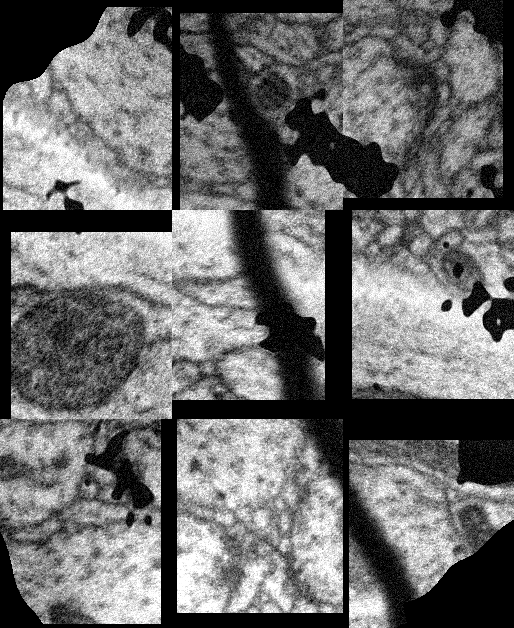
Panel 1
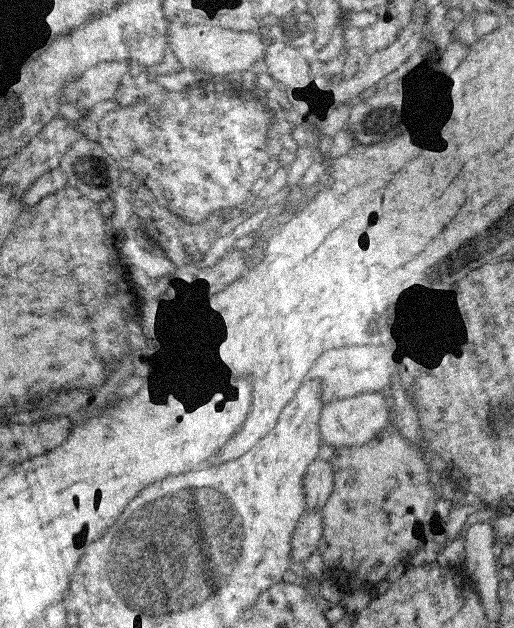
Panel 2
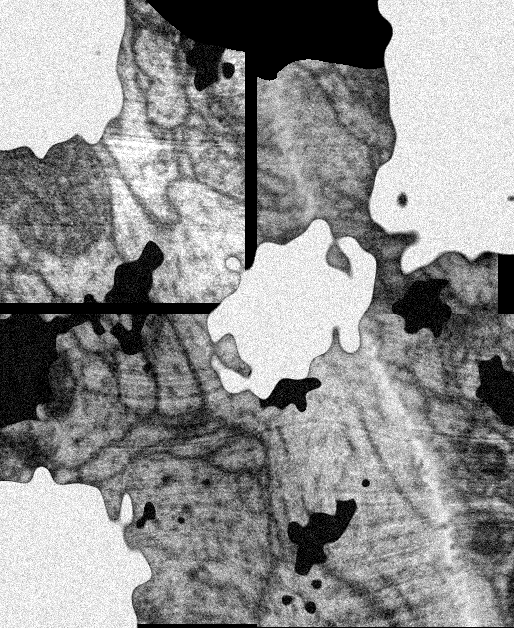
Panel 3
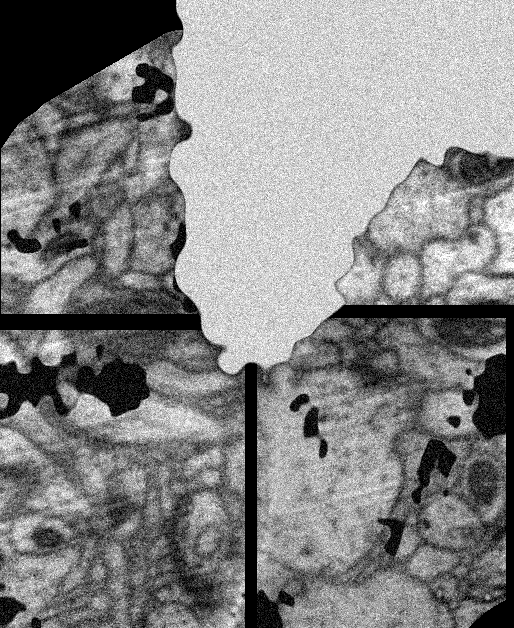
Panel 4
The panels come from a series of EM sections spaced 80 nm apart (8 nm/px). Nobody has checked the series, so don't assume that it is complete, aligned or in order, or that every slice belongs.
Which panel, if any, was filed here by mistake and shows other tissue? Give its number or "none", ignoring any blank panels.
4

